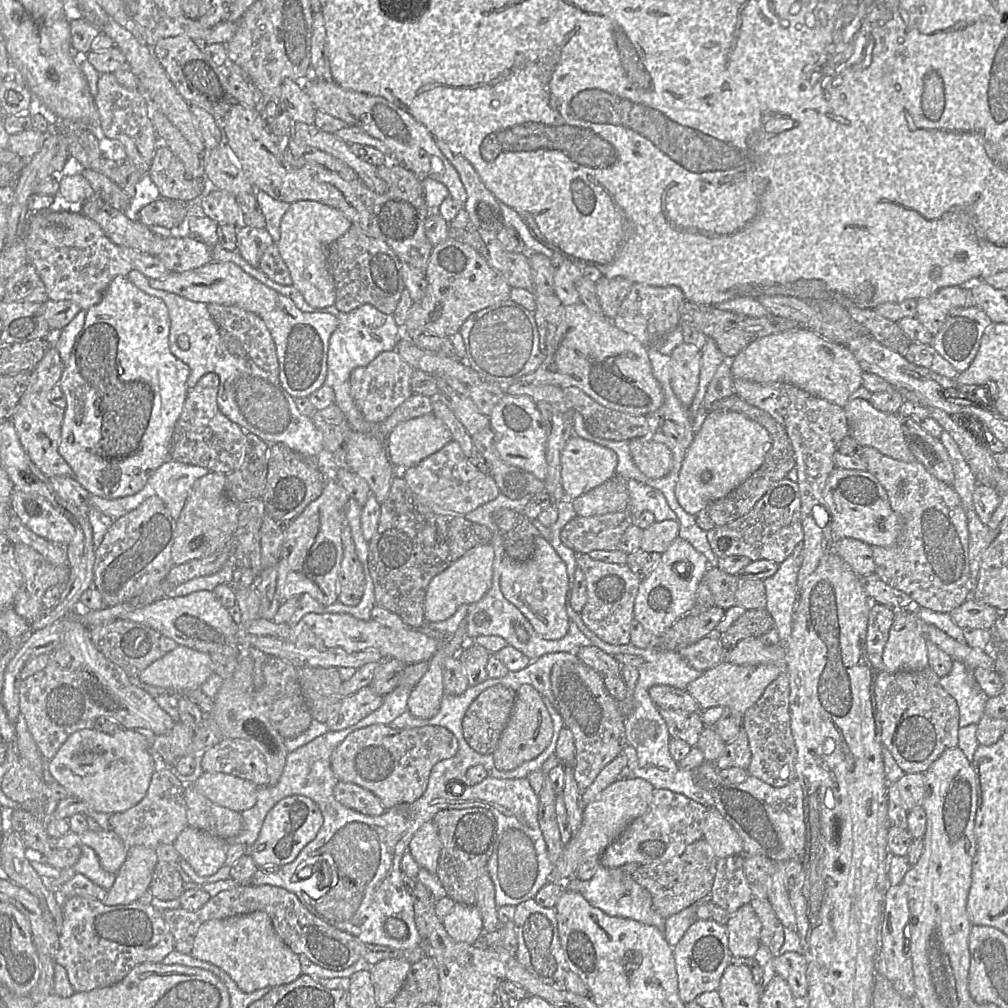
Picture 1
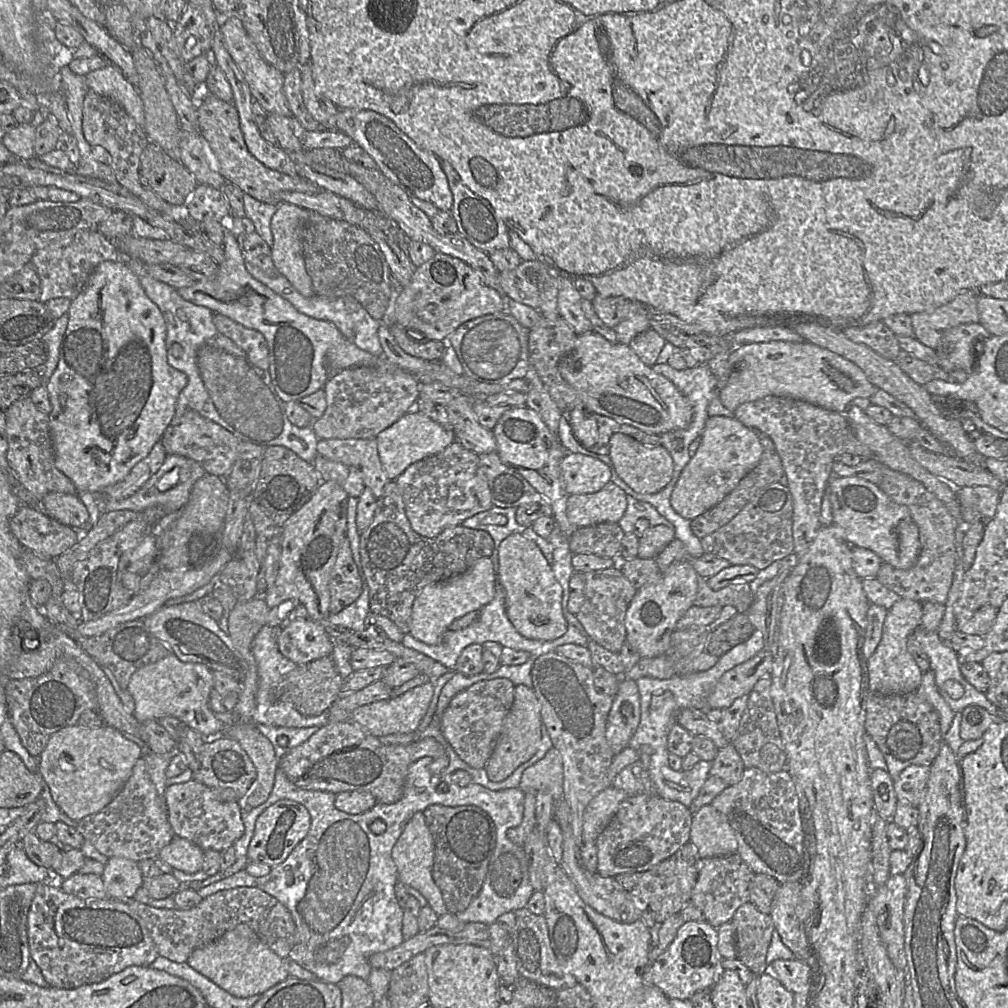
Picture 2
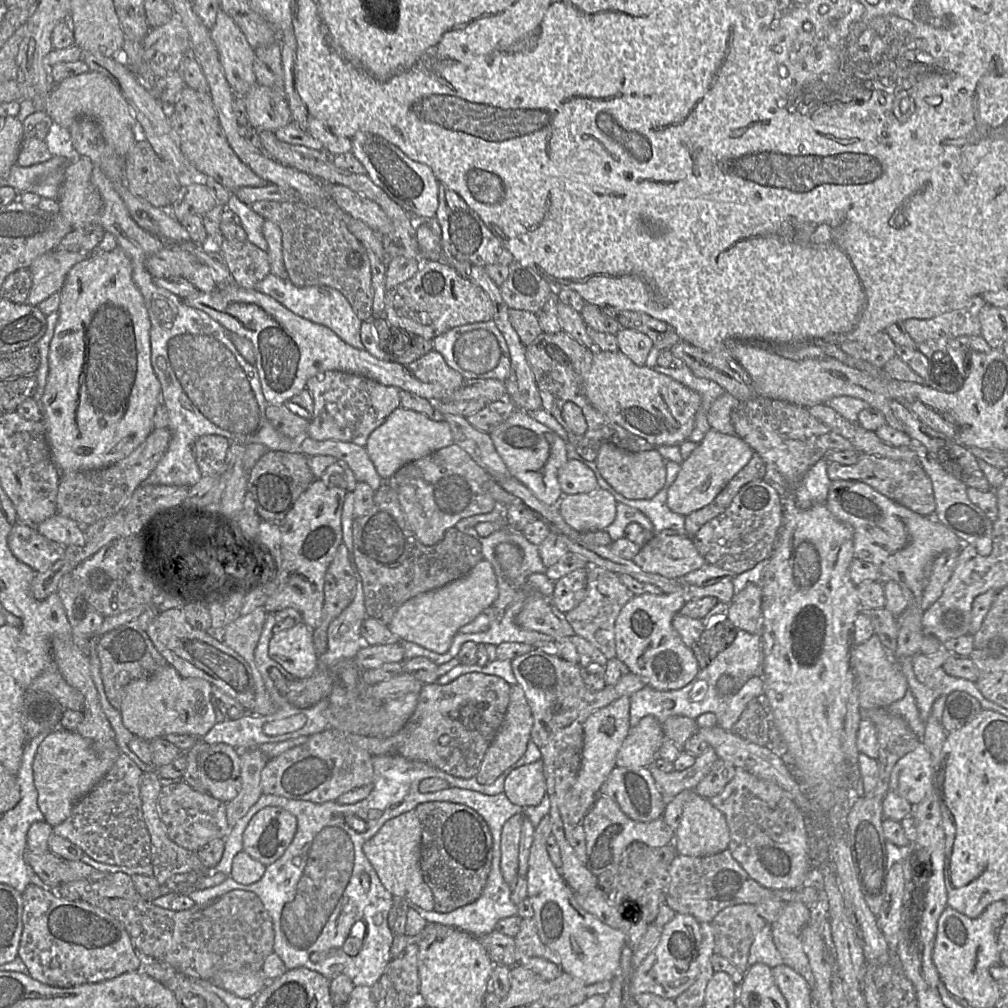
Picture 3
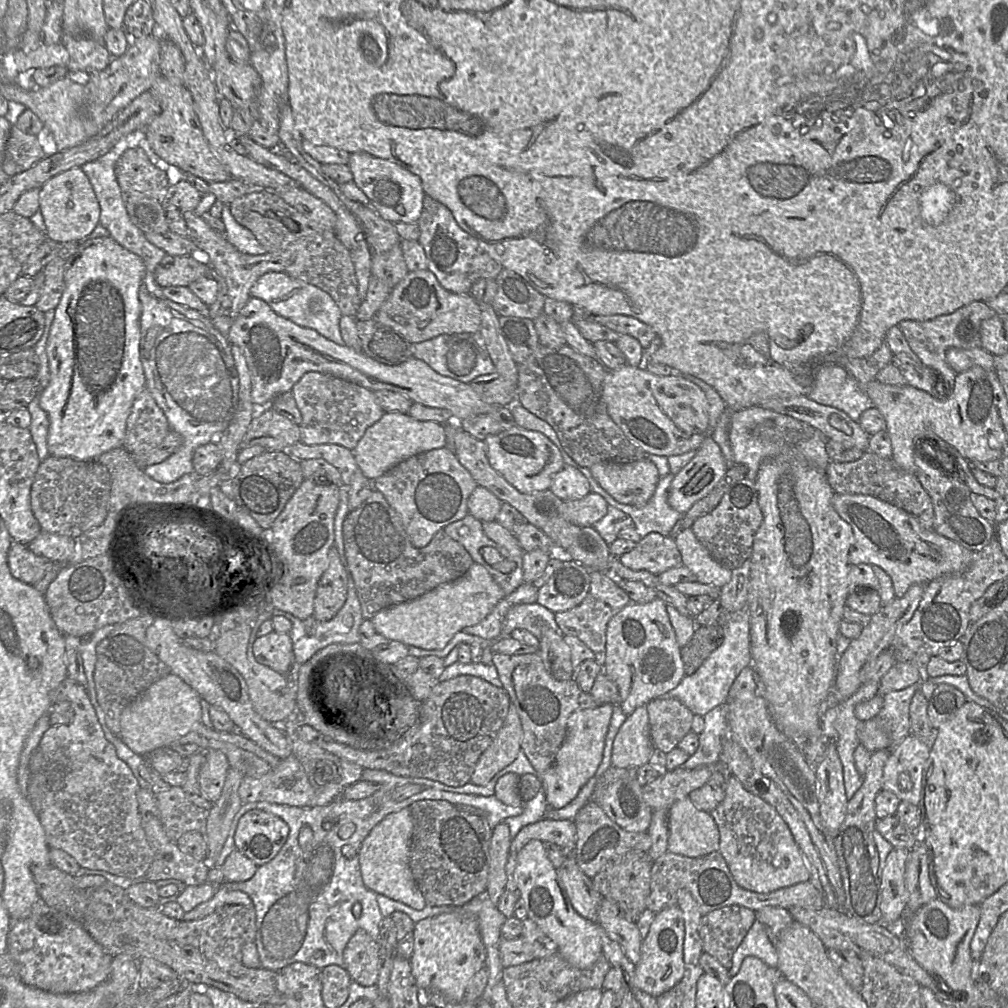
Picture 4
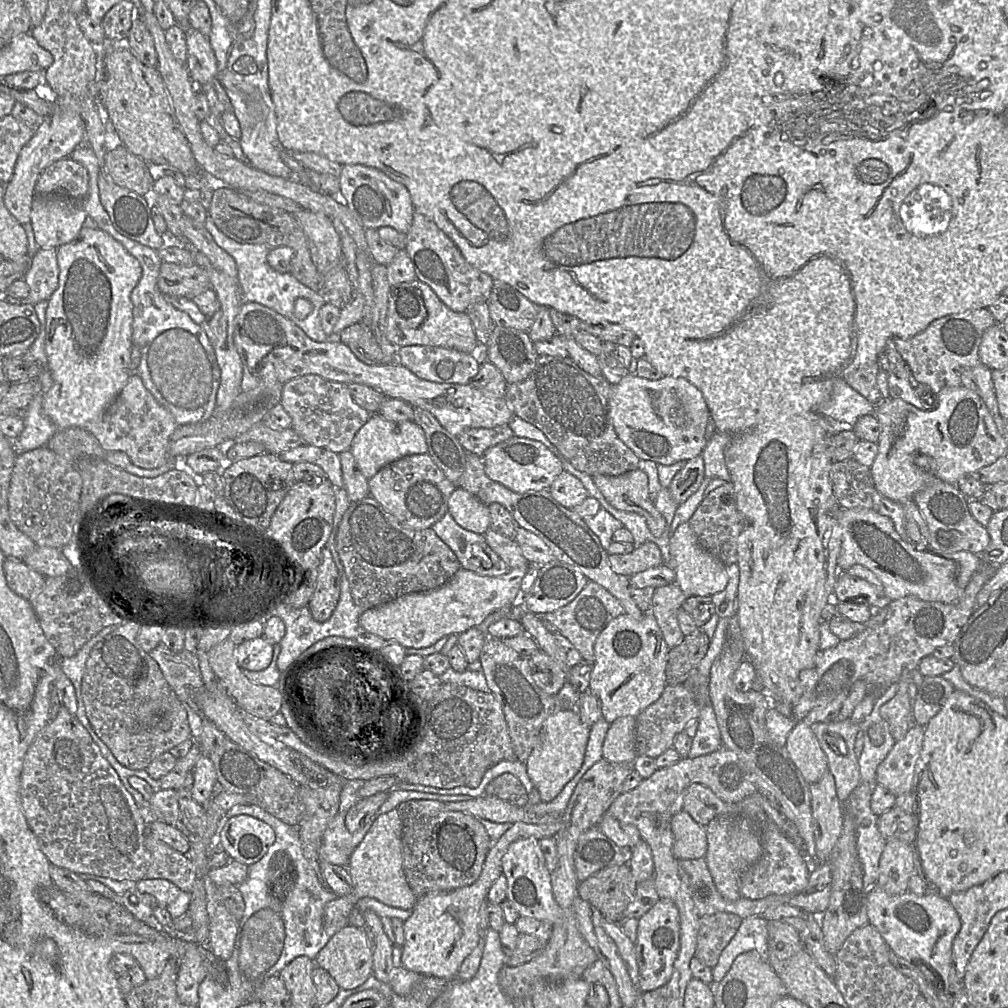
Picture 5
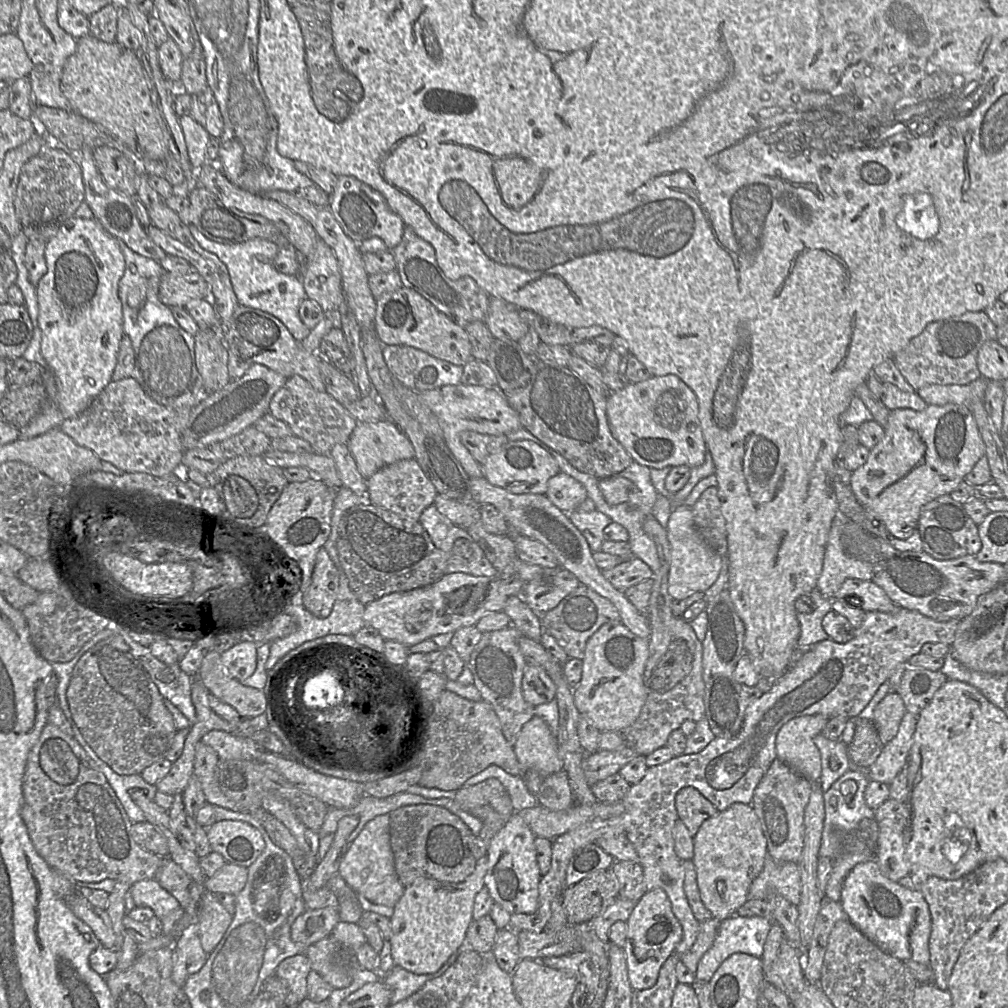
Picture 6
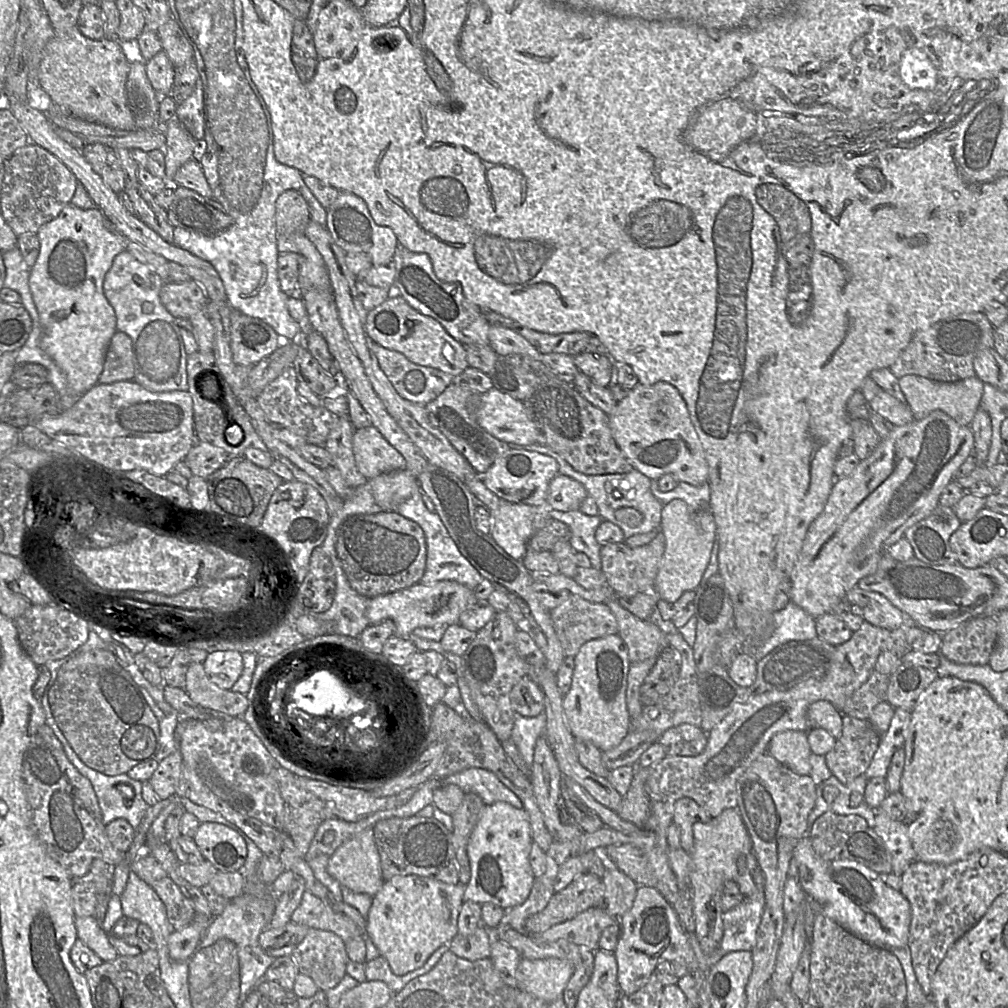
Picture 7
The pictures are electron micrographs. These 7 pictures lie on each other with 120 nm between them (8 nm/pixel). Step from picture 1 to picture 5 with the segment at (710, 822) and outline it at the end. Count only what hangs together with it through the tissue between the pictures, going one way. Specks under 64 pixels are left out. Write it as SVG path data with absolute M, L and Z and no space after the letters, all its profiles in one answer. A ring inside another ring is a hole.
M681 810L671 819L672 852L675 858L699 859L707 851L705 826L699 825L686 811Z

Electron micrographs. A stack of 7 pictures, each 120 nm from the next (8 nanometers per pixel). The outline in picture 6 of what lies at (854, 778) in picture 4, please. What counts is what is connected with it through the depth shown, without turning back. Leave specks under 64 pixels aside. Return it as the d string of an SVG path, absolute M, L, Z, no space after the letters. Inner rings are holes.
M822 734L814 737L814 744L821 755L821 775L816 782L823 792L844 773L850 770L847 745L838 740L830 740Z

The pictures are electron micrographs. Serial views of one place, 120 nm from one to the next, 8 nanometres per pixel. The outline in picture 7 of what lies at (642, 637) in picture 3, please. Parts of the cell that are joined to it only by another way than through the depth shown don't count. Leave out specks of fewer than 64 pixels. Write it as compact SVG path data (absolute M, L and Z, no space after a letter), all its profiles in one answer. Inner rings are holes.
M618 634L594 639L581 646L574 659L569 691L563 697L563 709L575 739L591 741L606 752L624 739L631 730L626 705L627 676L630 669L628 649Z

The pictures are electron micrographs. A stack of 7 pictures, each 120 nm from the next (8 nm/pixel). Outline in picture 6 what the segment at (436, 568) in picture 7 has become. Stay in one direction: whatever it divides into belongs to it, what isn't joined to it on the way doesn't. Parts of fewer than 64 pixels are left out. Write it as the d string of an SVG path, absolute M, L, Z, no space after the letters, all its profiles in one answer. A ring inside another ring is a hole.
M433 504L422 511L418 521L435 547L448 554L445 575L465 573L476 577L497 577L496 569L467 531L455 526Z

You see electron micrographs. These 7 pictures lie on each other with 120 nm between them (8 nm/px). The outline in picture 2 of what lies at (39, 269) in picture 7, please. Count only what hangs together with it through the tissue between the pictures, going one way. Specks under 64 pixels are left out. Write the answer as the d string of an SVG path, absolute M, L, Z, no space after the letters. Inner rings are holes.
M106 261L99 264L91 274L85 288L70 304L68 324L65 331L57 367L46 382L51 404L49 429L54 451L55 465L75 485L77 491L100 492L104 487L123 480L131 469L148 456L154 445L161 441L165 430L175 417L177 399L185 388L187 376L169 365L167 361L166 325L164 317L141 287L137 277L124 261Z

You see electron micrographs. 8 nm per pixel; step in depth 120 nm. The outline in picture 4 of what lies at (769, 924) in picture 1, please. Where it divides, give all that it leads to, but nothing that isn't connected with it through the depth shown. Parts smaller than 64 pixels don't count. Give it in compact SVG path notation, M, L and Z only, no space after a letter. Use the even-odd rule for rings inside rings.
M731 905L702 916L699 934L703 952L729 969L732 956L756 920L756 912Z

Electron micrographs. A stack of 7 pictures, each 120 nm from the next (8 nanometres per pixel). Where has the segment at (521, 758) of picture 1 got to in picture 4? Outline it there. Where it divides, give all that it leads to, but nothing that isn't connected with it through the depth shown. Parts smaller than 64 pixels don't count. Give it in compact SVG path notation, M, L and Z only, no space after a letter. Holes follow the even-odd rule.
M510 703L503 726L482 753L470 782L484 786L502 769L510 765L521 750L523 729L516 707Z

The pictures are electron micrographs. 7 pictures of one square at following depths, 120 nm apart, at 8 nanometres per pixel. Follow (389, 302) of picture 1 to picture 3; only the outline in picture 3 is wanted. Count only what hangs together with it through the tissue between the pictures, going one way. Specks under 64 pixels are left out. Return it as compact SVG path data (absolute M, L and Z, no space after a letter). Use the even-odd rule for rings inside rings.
M263 200L250 206L265 221L272 221L281 229L283 262L288 279L295 286L334 288L349 301L362 322L372 320L373 287L370 260L365 246L341 220L302 202Z

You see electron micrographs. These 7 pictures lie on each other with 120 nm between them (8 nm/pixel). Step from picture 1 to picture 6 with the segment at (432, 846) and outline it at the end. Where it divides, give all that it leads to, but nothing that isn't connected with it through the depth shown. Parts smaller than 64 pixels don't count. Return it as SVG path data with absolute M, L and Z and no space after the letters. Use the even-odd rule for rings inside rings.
M383 814L368 822L348 847L337 872L358 896L374 904L394 907L404 893L399 880L390 844L390 816ZM326 907L306 910L291 927L291 939L302 943L307 948L331 935L333 929L340 922L338 908Z

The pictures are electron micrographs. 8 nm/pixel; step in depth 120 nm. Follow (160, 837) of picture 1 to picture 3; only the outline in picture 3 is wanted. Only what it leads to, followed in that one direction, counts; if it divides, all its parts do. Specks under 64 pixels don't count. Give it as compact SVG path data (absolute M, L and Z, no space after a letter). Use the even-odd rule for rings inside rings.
M121 753L111 769L100 782L80 801L70 816L53 827L53 833L64 837L81 848L83 853L92 859L110 865L136 867L146 866L152 860L152 844L149 832L143 819L140 796L140 778L142 770L127 755Z

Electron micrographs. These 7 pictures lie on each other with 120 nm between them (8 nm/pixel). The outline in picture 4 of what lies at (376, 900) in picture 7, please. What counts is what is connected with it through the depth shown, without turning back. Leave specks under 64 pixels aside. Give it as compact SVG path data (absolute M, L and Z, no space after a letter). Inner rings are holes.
M542 819L523 827L512 839L510 854L516 854L534 839L541 842L552 842L575 858L577 828L574 820ZM456 912L443 913L418 921L411 934L414 947L409 962L421 992L437 993L452 1003L462 1003L469 982L485 967L487 958L477 919Z

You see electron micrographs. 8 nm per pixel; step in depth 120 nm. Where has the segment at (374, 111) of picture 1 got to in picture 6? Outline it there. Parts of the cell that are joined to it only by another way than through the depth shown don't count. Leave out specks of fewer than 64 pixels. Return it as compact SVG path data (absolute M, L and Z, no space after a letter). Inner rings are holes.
M353 176L338 177L328 208L344 233L358 244L372 237L379 237L388 250L393 250L402 240L405 229L402 218L389 208L380 192Z

